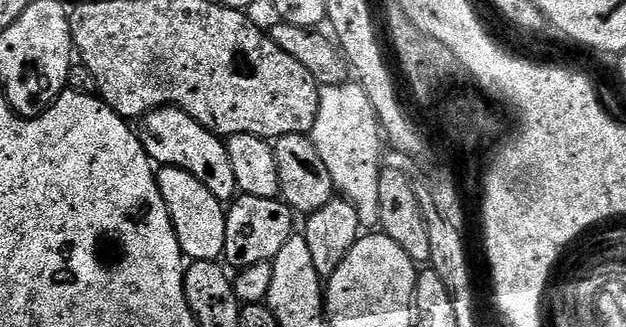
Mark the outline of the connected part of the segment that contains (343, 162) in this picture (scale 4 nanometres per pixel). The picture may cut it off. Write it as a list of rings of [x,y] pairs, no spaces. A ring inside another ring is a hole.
[[[356,81],[321,86],[318,121],[314,121],[310,134],[322,161],[326,161],[326,169],[330,169],[336,191],[358,211],[361,228],[379,228],[378,181],[382,170],[382,128],[366,89]]]

